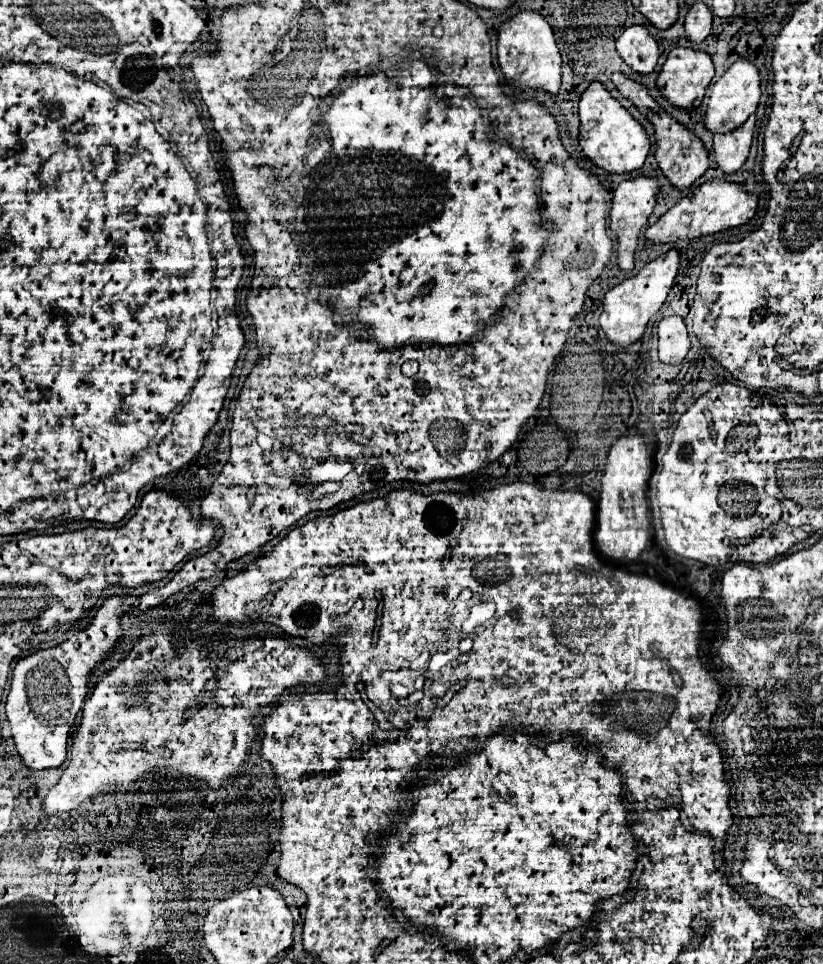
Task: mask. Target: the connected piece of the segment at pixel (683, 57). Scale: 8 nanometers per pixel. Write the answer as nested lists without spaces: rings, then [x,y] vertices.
[[[677,46],[669,52],[657,78],[657,86],[671,104],[693,110],[701,104],[713,74],[713,60],[707,52]]]

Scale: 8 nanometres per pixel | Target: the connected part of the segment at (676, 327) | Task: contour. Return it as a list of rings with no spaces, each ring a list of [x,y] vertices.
[[[667,316],[659,322],[659,360],[665,364],[679,364],[685,360],[691,340],[687,334],[687,328],[683,322],[679,322],[673,316]]]

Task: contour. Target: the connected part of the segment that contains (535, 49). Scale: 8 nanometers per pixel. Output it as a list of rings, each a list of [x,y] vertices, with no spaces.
[[[519,10],[513,18],[499,26],[497,44],[499,66],[513,86],[523,88],[543,88],[551,94],[559,92],[561,86],[561,54],[553,36],[553,28],[537,10]]]

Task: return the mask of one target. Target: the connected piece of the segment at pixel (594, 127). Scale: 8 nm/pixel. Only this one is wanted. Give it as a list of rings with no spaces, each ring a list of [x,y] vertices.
[[[593,80],[587,86],[587,90],[581,94],[579,120],[581,120],[579,144],[583,148],[583,154],[591,158],[597,166],[605,168],[607,172],[617,172],[617,174],[633,172],[643,166],[651,148],[645,128],[597,80]]]

